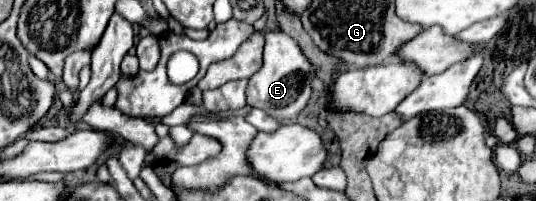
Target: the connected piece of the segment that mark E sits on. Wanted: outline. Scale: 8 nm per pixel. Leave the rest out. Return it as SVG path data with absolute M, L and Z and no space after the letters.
M265 30L263 66L249 80L247 104L265 110L279 122L295 120L311 98L311 80L313 68L309 66L309 60L303 56L297 42L293 42L293 38L287 36L283 30Z

